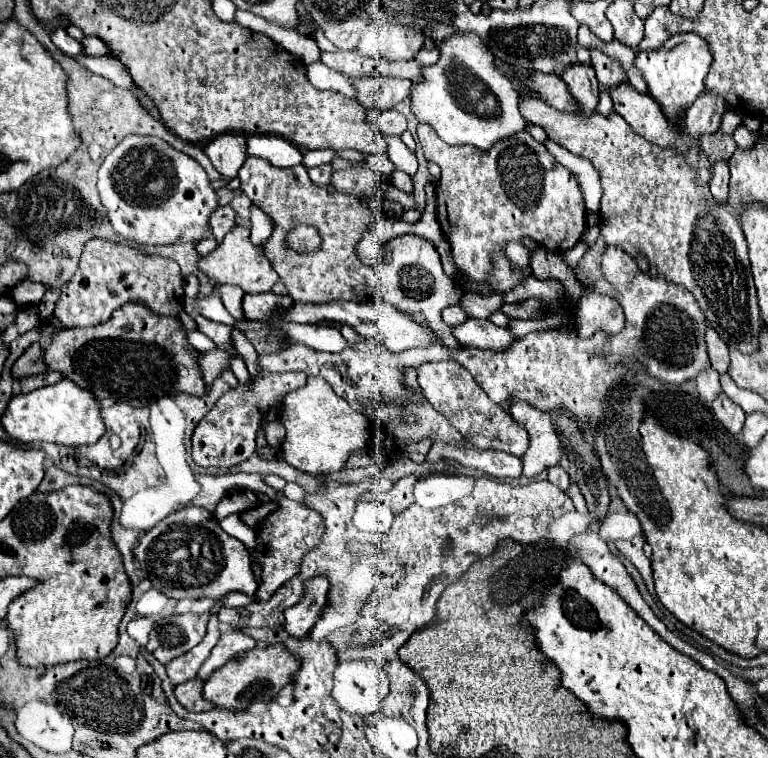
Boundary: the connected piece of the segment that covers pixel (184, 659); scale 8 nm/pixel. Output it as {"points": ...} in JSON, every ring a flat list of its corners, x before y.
{"points":[[218,600,210,610,212,614,210,614,210,620,208,620,208,632,206,632,202,644,192,648,190,652,186,652,184,656,176,658,174,662,170,662,166,666,166,672,168,672,168,676,174,684,182,684,186,680,192,680,198,674,202,662,210,656,212,648,216,646,216,642,220,638,220,630,218,630,218,624,220,624,218,622,218,610,220,608,222,608,222,600]]}

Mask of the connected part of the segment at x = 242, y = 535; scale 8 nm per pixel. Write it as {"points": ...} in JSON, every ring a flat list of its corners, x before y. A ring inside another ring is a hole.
{"points":[[231,514,220,522,221,528,230,536,243,542,248,550,256,545,256,533,246,526,240,518,240,514]]}

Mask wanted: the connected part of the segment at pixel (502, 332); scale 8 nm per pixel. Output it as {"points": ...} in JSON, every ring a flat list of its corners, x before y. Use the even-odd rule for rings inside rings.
{"points":[[470,318,454,326,452,334,462,346,474,346,480,350,504,350,514,342,508,328,500,328,490,320,480,318]]}

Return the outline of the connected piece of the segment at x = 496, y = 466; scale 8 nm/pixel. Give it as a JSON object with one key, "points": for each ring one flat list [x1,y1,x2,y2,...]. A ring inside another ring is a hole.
{"points":[[434,442,426,462,434,464,440,460,458,460,462,466,482,470,494,478,518,478,520,472,520,458,502,450,478,450,476,446,470,448,448,448,446,444]]}

